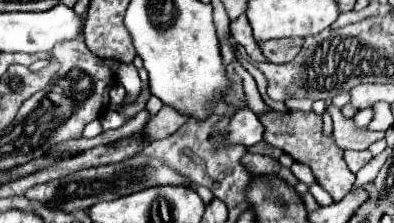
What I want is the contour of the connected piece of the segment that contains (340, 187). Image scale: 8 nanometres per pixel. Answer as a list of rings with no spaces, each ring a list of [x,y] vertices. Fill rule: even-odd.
[[[267,108],[263,114],[257,114],[257,118],[263,124],[263,140],[285,154],[289,154],[295,162],[307,164],[313,170],[315,180],[331,194],[335,202],[339,202],[353,186],[355,174],[347,168],[343,160],[343,150],[337,148],[333,138],[323,136],[323,120],[315,112],[301,112],[301,110],[289,110],[289,112],[277,112],[273,108]]]

